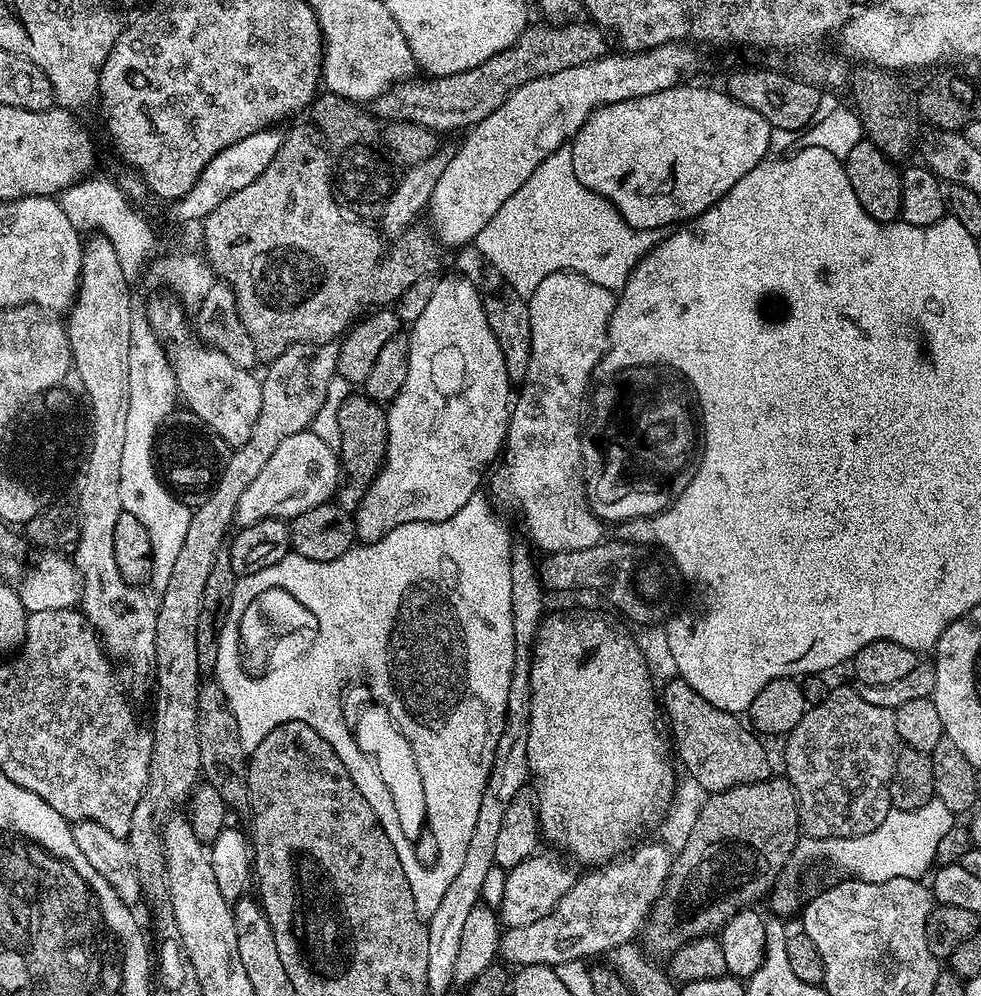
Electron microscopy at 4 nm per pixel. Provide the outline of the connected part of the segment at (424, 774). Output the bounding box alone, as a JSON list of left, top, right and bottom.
[214,494,516,918]

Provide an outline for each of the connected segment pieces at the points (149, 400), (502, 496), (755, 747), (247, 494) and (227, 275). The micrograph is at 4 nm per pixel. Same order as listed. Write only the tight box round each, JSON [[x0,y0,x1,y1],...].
[[118,314,193,590],[490,272,617,554],[662,678,774,793],[235,430,342,528],[202,122,382,362]]

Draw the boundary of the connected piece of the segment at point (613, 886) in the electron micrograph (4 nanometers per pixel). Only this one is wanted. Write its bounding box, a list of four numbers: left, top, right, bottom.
[499,844,674,966]

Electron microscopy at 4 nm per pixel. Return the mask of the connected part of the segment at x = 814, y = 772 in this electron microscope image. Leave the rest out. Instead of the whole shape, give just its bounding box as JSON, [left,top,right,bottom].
[783,687,902,840]

